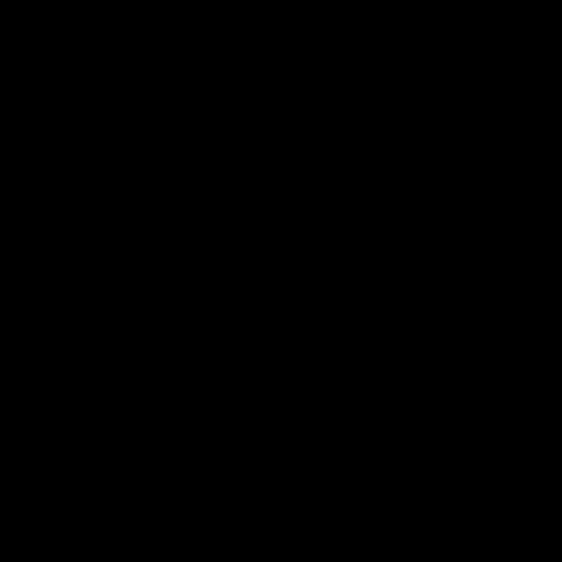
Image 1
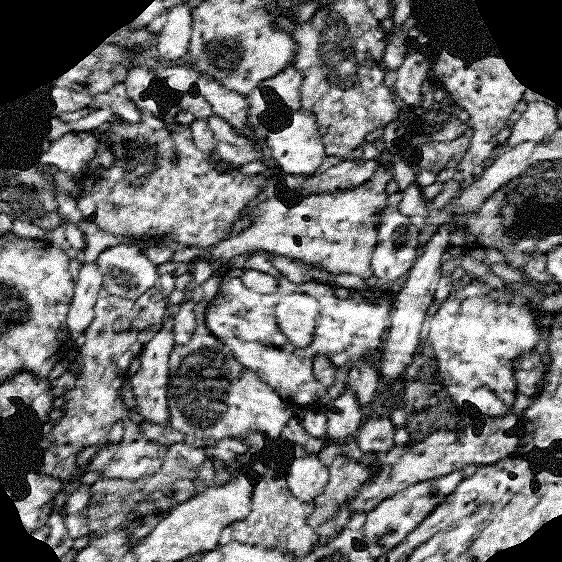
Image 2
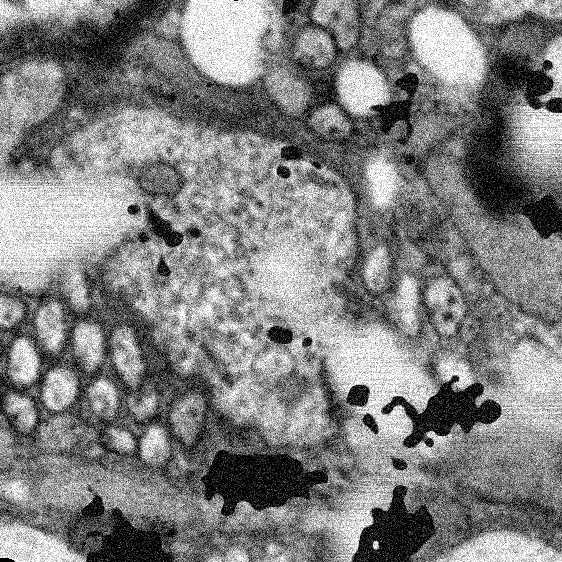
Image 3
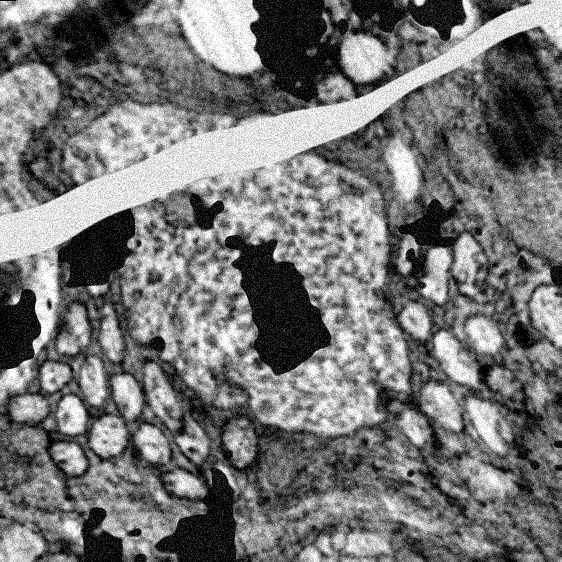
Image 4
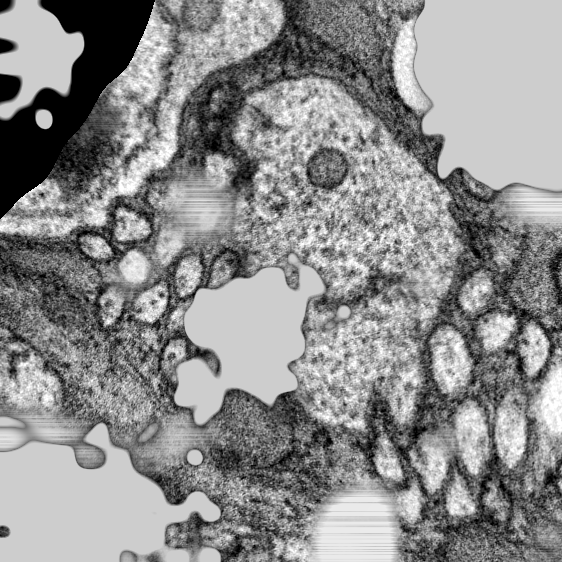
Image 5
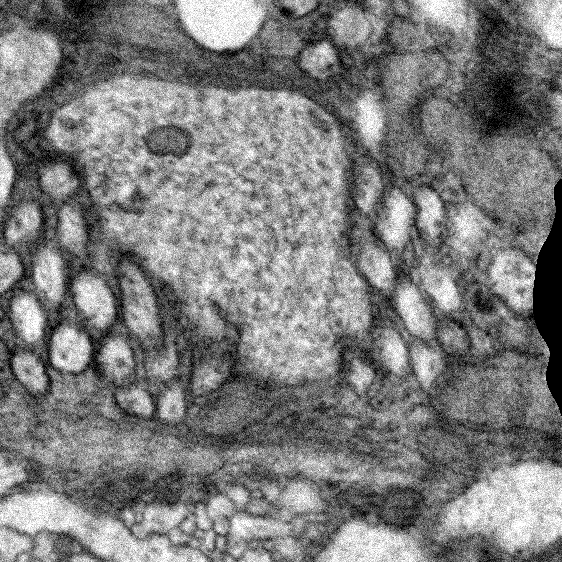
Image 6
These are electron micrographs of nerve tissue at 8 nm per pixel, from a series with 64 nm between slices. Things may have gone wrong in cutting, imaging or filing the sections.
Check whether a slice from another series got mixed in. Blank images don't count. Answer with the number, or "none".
2

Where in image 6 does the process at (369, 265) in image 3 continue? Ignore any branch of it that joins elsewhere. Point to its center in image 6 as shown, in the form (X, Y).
(369, 190)

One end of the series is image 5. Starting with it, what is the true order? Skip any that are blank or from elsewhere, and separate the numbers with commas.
5, 6, 4, 3

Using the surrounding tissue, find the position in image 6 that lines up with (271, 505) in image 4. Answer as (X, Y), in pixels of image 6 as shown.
(212, 442)

